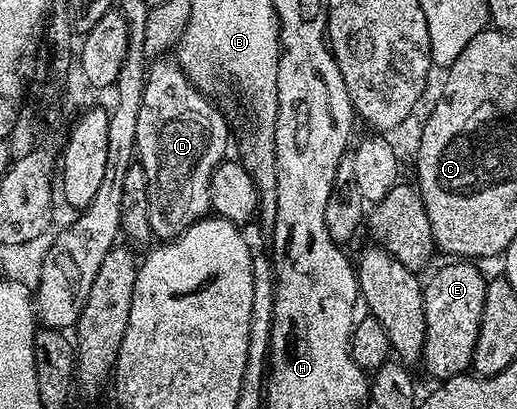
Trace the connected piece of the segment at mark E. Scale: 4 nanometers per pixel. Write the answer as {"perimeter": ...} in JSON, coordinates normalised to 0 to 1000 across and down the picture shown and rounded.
{"perimeter":[[[874,636],[868,638],[868,650],[859,650],[843,672],[838,675],[830,689],[818,702],[820,714],[820,751],[824,753],[824,831],[820,834],[820,861],[816,868],[816,897],[830,914],[832,922],[843,924],[841,929],[857,929],[863,924],[876,924],[888,914],[899,912],[911,897],[913,863],[921,848],[921,834],[925,831],[925,802],[932,792],[932,753],[936,751],[936,736],[940,733],[940,704],[944,702],[944,680],[940,670],[934,670],[926,660],[926,648],[915,645],[905,636]]]}

